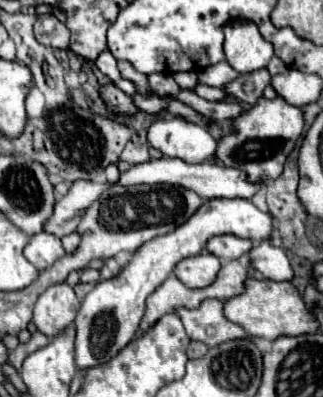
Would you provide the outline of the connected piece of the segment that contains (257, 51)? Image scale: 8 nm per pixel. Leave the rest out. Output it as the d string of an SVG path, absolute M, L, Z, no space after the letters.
M230 22L224 26L224 52L228 64L246 74L266 68L274 56L274 46L266 42L254 22Z

